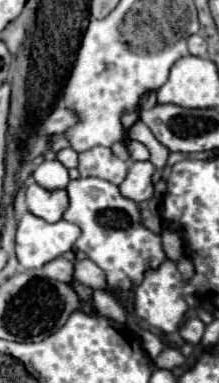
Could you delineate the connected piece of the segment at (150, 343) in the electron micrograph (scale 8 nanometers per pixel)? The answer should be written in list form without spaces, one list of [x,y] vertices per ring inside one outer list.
[[[150,333],[150,337],[142,337],[142,347],[150,355],[150,359],[156,359],[164,345],[162,345],[162,341],[154,333]]]

